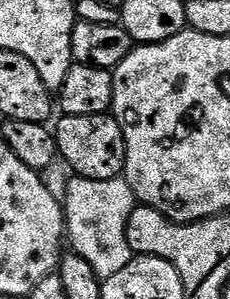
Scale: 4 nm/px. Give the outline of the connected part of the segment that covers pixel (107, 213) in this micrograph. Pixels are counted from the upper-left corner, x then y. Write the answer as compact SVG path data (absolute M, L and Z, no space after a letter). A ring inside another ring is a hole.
M79 175L65 188L63 207L65 209L65 231L72 251L87 258L91 270L98 280L104 282L135 258L127 242L127 222L135 207L131 186L123 178L115 180L92 180ZM73 243L73 244L72 244Z

